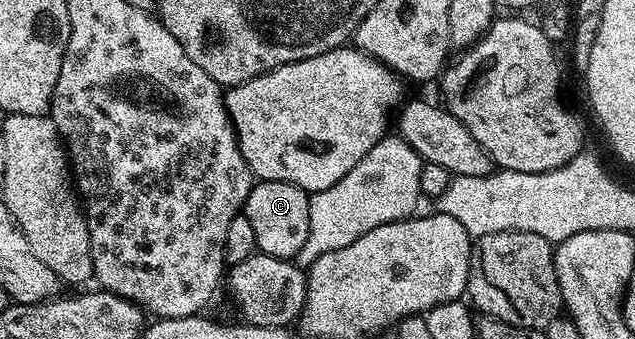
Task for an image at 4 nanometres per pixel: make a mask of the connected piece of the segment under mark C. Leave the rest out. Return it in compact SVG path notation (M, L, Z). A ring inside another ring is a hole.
M258 180L254 184L245 200L243 216L251 222L251 228L255 230L255 243L260 252L272 257L296 258L311 227L309 199L310 194L295 187L295 183Z

